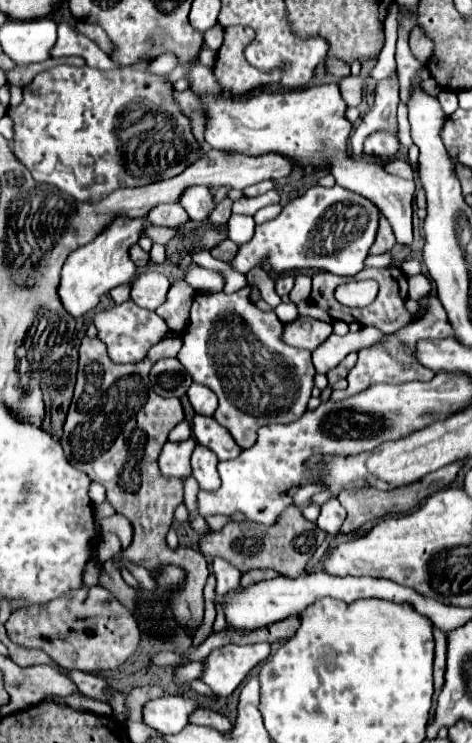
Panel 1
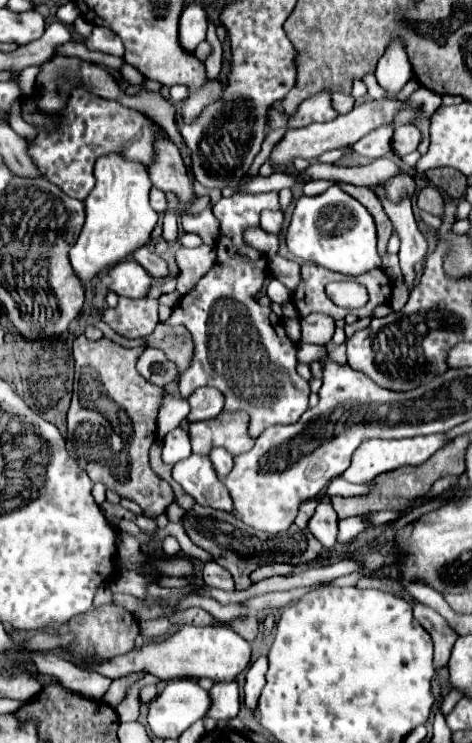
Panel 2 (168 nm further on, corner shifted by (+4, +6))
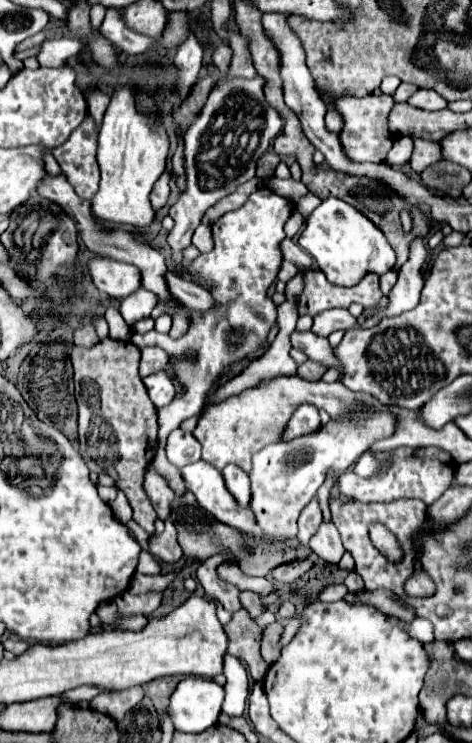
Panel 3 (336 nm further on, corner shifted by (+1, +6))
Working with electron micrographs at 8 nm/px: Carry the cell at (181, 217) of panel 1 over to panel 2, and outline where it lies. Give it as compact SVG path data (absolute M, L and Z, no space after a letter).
M151 187L149 199L151 199L151 207L153 207L157 213L165 213L165 209L167 209L167 197L165 197L163 191Z

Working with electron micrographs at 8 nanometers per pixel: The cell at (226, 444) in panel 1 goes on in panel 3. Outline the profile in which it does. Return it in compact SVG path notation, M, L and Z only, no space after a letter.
M228 465L228 469L222 471L222 475L224 475L226 489L228 489L228 491L232 493L232 497L238 501L238 505L248 507L248 505L250 505L250 497L252 497L248 475L242 473L242 469L238 469L236 465Z

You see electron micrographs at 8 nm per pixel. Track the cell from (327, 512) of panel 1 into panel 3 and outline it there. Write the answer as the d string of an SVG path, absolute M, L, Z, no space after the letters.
M322 523L322 527L318 529L318 533L312 537L310 541L310 549L316 557L320 557L322 561L326 563L338 563L344 555L344 545L342 545L342 539L340 539L340 533L338 529L334 529L332 523Z

